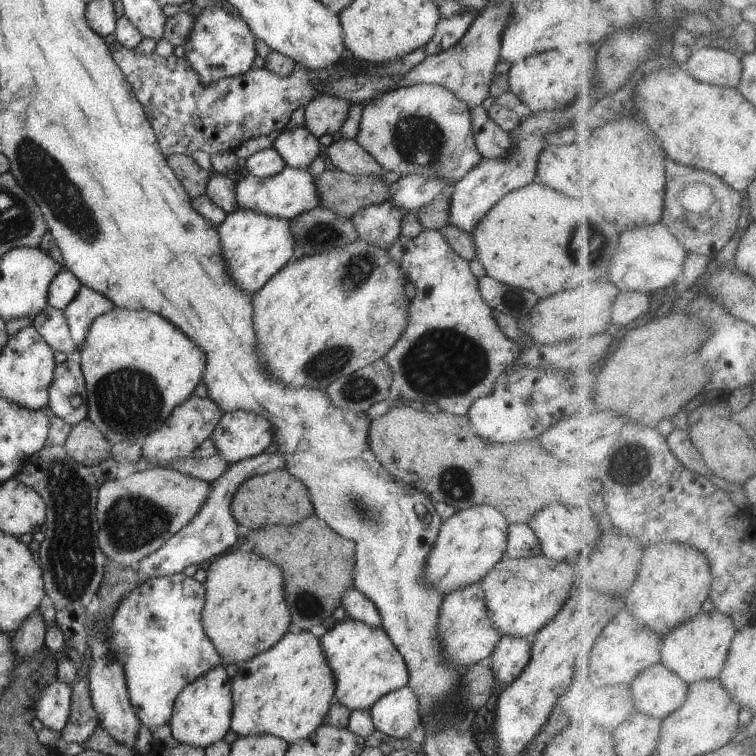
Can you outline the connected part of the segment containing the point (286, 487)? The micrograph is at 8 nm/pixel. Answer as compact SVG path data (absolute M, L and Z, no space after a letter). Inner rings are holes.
M278 468L272 472L256 475L246 479L234 493L231 502L231 512L242 510L244 520L250 522L250 530L270 526L270 524L296 524L314 514L312 502L308 498L308 489L300 480L288 474L285 468ZM262 496L262 508L256 506Z

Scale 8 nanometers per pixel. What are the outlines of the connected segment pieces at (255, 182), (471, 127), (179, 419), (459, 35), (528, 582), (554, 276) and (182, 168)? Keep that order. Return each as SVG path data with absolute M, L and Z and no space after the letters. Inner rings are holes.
M288 165L284 166L280 174L268 176L268 178L256 178L249 174L236 184L235 192L238 208L264 212L266 216L278 216L290 221L303 212L308 212L320 205L320 196L318 196L314 176L304 168L294 168Z
M423 83L392 89L380 97L364 104L360 132L355 139L365 152L380 164L383 171L397 172L401 177L408 175L438 176L455 183L466 176L483 158L504 159L513 148L513 136L504 132L493 122L482 106L470 109L444 86Z
M188 396L188 400L173 408L172 414L168 416L168 420L160 424L160 428L142 438L140 443L143 456L158 464L170 464L174 460L190 457L199 444L208 440L215 432L216 424L220 422L222 415L220 406L208 397Z
M470 8L460 15L441 19L434 36L423 47L426 55L436 55L456 46L466 35L478 14L479 12Z
M544 554L534 557L511 559L505 556L501 559L482 580L484 600L488 608L488 616L492 620L492 626L502 632L502 635L520 636L520 638L531 639L546 623L556 616L563 604L571 595L572 587L576 584L575 565L568 562L556 561L546 558Z
M528 184L509 192L486 212L471 236L477 259L489 277L514 288L534 292L539 299L576 288L580 284L606 281L612 272L612 260L619 252L622 231L608 220L595 196L572 198L541 184Z
M170 155L167 162L192 199L205 194L212 174L204 170L191 155Z

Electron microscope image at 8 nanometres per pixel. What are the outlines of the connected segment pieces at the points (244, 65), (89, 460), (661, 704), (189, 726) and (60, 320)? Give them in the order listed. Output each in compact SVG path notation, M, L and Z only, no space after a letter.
M212 6L196 16L192 28L184 57L204 84L244 74L255 66L256 39L242 17L226 12L223 6Z
M88 418L72 427L63 446L78 464L97 465L112 456L110 440Z
M659 663L634 682L634 696L640 711L658 718L668 718L688 702L691 685L678 672Z
M222 665L204 672L176 695L172 716L169 720L172 736L182 744L206 748L216 740L222 740L231 728L233 700L231 678Z
M47 306L34 317L32 324L52 350L64 353L68 358L76 358L79 351L63 310Z

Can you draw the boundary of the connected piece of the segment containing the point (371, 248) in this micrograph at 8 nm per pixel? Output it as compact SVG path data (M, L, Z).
M356 238L354 242L350 242L346 246L332 248L328 252L320 252L312 254L312 256L302 256L300 259L292 260L276 272L275 275L272 275L271 279L252 295L254 306L254 318L252 320L254 320L256 334L256 352L260 354L260 360L264 360L264 366L268 368L267 372L270 372L270 376L274 380L278 380L278 382L282 382L284 386L290 386L290 388L306 386L306 388L325 390L336 378L348 376L348 374L364 368L375 360L383 359L384 355L400 340L400 336L404 334L408 324L410 300L406 297L405 291L407 281L408 278L406 278L404 270L400 268L400 264L396 263L396 260L392 260L388 250L380 248L376 244L364 242L362 238Z

